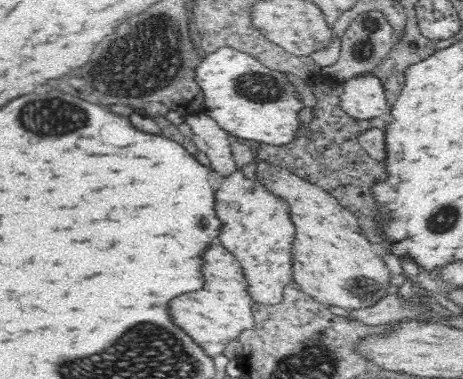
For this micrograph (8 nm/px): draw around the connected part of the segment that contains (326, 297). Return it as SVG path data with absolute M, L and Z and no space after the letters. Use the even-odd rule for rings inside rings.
M261 163L257 174L264 186L290 204L290 217L296 226L293 280L313 301L326 308L360 311L376 305L390 293L393 274L386 267L380 249L367 238L367 231L350 210L321 187L286 168Z

